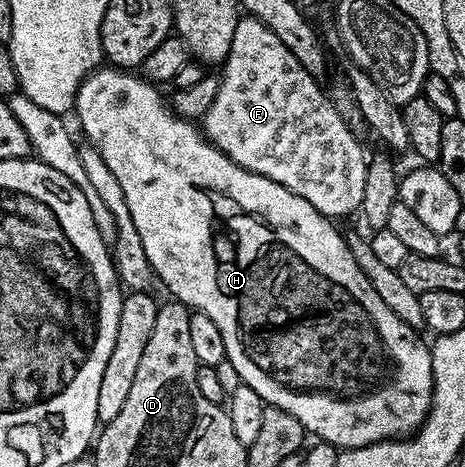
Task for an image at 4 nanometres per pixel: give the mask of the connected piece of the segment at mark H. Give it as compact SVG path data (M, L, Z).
M99 66L84 78L73 106L73 111L78 112L78 124L87 136L86 140L98 149L108 170L120 182L120 190L124 190L128 211L144 244L144 254L147 255L153 275L159 281L162 279L163 286L170 291L169 295L173 299L195 312L208 314L208 318L216 322L216 330L220 330L224 338L226 359L236 366L236 374L240 374L242 383L252 386L252 390L260 394L267 406L288 410L296 422L306 427L307 433L314 435L315 432L319 441L345 450L379 444L382 440L406 438L417 432L430 414L430 403L434 397L432 358L427 341L422 341L415 329L400 322L400 318L396 318L396 314L384 306L372 282L368 282L360 266L356 266L356 258L352 258L343 233L338 233L331 217L322 216L316 206L312 206L312 202L304 202L304 198L292 194L292 190L272 182L267 176L244 170L229 160L215 144L206 139L197 123L176 116L167 97L165 100L158 92L161 92L159 85L151 84L141 74L113 66Z

